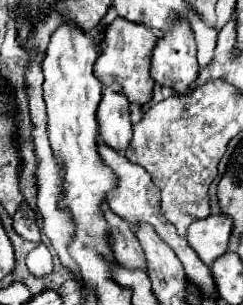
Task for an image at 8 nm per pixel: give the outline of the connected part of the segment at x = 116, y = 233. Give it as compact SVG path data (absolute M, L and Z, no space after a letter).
M106 205L104 215L106 215L106 221L110 223L110 235L112 235L112 241L114 241L116 261L122 263L128 269L140 269L140 271L146 273L144 251L138 243L134 229L124 219L118 219L118 215L114 215L108 205Z

